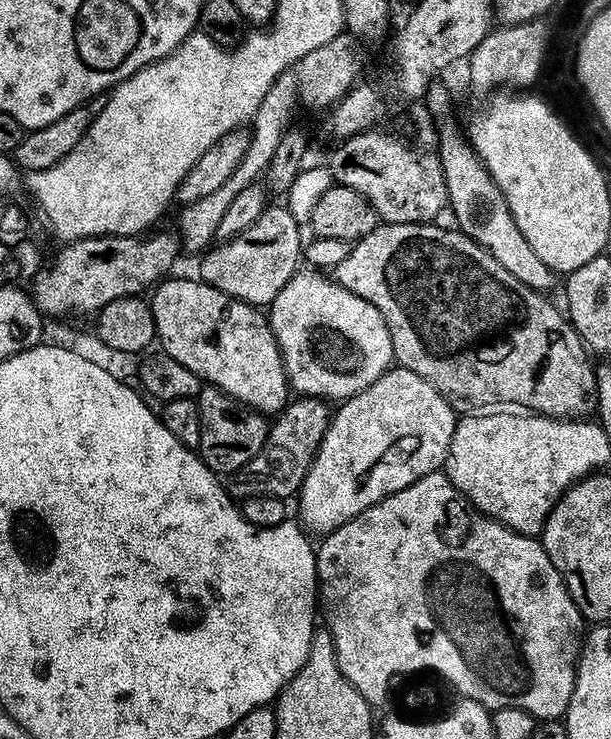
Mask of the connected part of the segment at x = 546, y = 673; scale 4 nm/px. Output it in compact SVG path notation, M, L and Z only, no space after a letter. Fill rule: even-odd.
M443 471L430 474L426 478L422 478L414 486L410 486L406 490L402 490L398 494L394 494L390 498L386 498L378 506L374 506L370 510L366 510L366 514L362 514L356 520L352 520L346 526L342 526L334 534L323 537L322 543L319 545L316 554L316 574L318 577L318 596L324 604L328 607L328 623L326 628L331 632L334 640L334 646L337 650L337 666L340 668L342 674L348 679L354 686L354 690L358 690L358 694L362 694L362 698L366 698L366 702L372 705L373 709L380 710L380 707L388 700L388 691L392 688L392 679L395 676L400 676L403 672L422 672L418 674L424 674L428 672L437 672L437 677L443 678L449 685L451 683L458 691L461 692L460 696L469 700L477 700L478 703L484 705L489 710L495 710L498 708L521 708L526 710L531 716L536 717L537 721L547 720L559 720L563 721L568 715L568 707L570 702L574 698L574 690L576 689L576 674L580 667L580 657L582 655L582 649L586 643L586 617L583 612L580 611L579 606L574 602L574 598L569 594L568 588L564 584L562 574L554 566L554 562L548 557L548 552L544 549L543 543L539 539L524 536L521 532L516 532L513 528L508 528L504 524L499 524L498 521L493 520L484 515L483 512L473 508L472 503L465 498L454 485L451 480Z

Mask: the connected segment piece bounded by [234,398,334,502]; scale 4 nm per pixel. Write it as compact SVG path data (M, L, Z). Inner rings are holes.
M296 398L275 417L262 454L235 473L237 497L274 496L288 502L299 493L332 425L333 409L324 404L320 398Z

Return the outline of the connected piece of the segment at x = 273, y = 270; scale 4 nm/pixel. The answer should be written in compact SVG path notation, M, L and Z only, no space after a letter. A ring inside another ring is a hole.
M269 207L248 230L232 240L213 247L203 257L205 260L200 264L199 279L203 280L205 284L222 290L235 300L242 300L253 306L270 306L276 301L278 294L282 294L282 290L286 290L286 286L295 278L296 273L301 271L302 244L300 248L300 232L302 232L302 225L294 218L291 207Z

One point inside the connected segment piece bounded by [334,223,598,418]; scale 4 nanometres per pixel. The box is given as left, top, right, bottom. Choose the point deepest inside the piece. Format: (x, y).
(431, 285)

